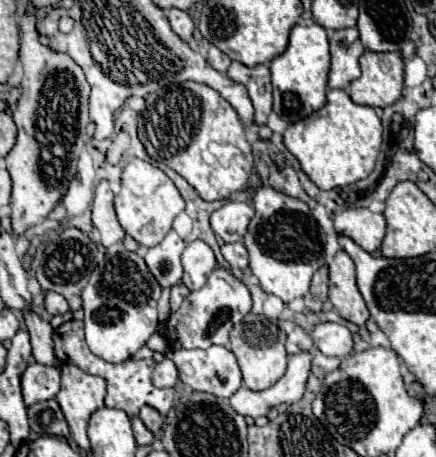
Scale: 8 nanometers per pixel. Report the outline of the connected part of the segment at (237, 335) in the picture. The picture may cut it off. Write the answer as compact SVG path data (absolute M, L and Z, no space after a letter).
M247 314L231 330L231 352L237 356L237 362L243 372L243 382L251 390L265 390L273 386L287 370L287 350L285 338L281 336L279 326L263 314Z

